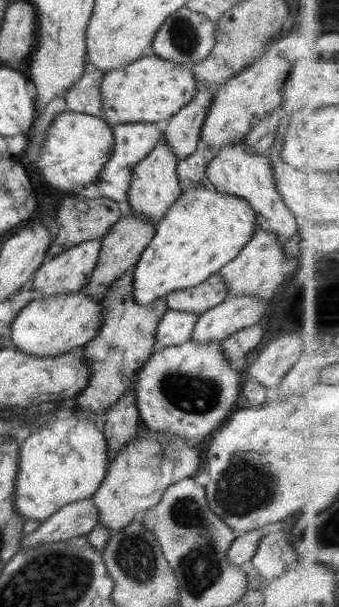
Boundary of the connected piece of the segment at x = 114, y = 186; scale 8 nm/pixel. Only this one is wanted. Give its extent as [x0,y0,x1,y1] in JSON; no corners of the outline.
[96,122,163,207]

